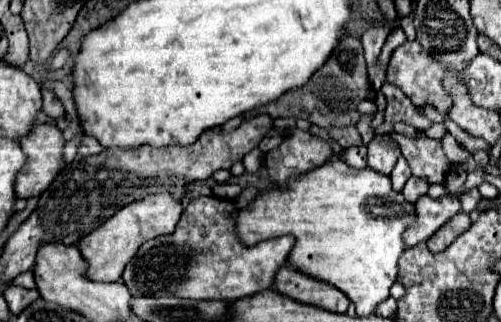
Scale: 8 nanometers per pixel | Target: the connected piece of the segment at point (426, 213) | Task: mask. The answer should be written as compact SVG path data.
M424 194L416 202L416 220L404 232L404 244L412 248L418 242L426 242L438 228L442 228L460 210L462 210L462 204L460 204L460 198L456 196L446 194L442 198L430 198L428 194Z

